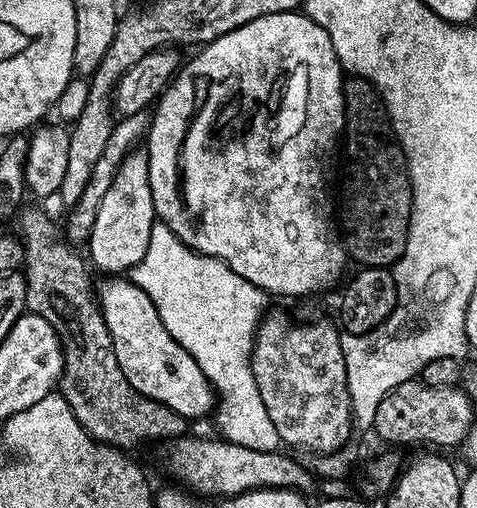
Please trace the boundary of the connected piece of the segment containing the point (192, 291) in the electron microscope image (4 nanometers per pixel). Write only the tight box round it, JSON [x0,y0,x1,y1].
[130,222,282,451]

